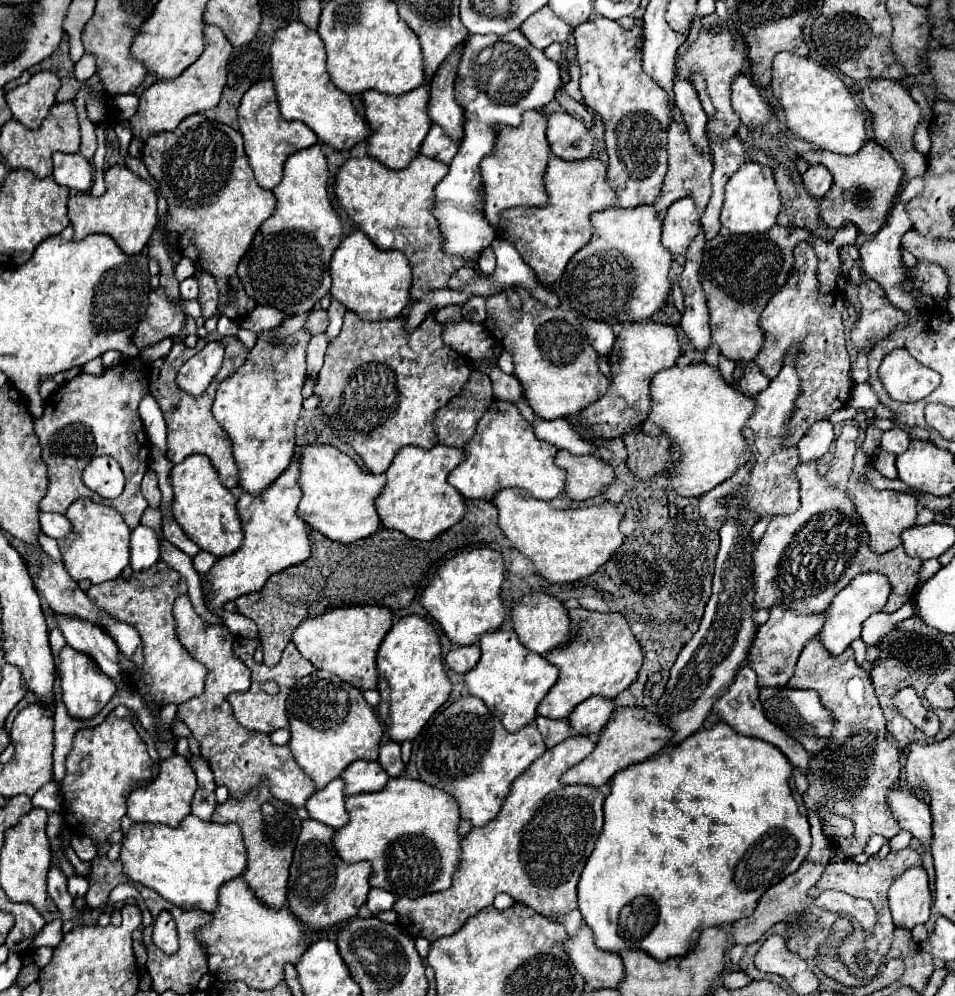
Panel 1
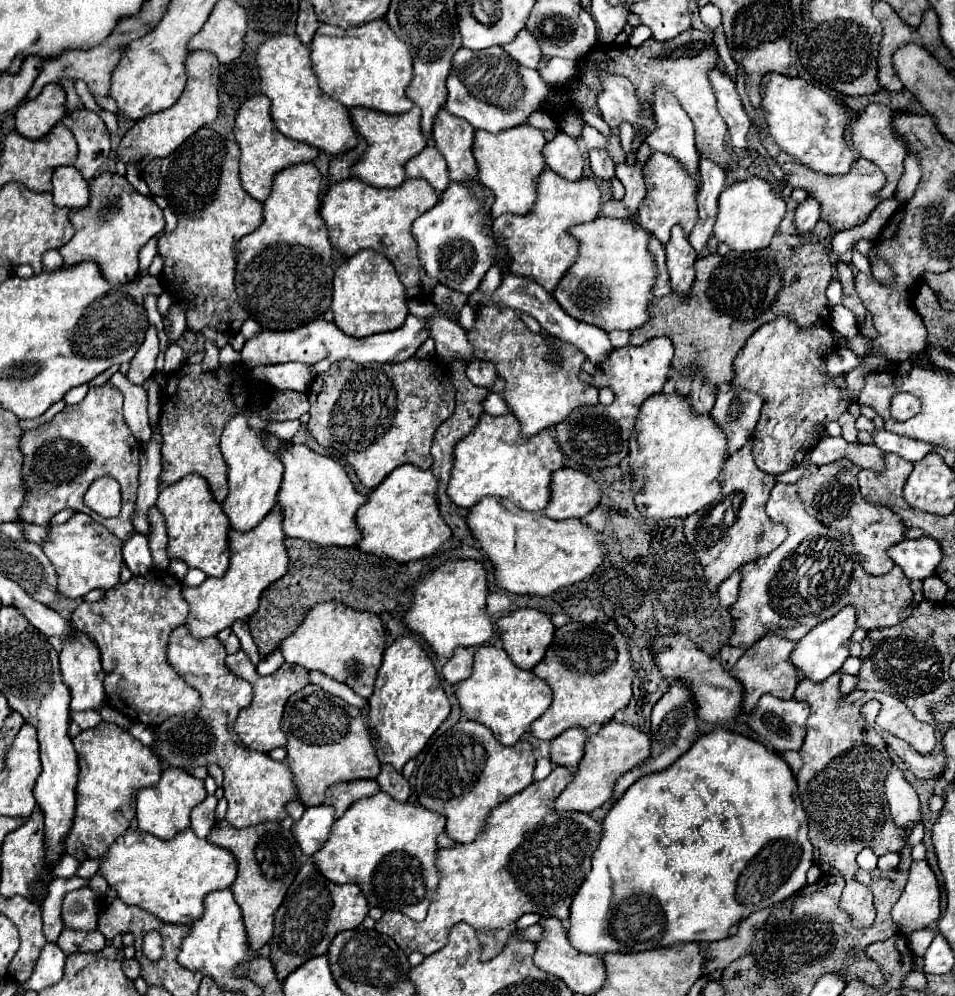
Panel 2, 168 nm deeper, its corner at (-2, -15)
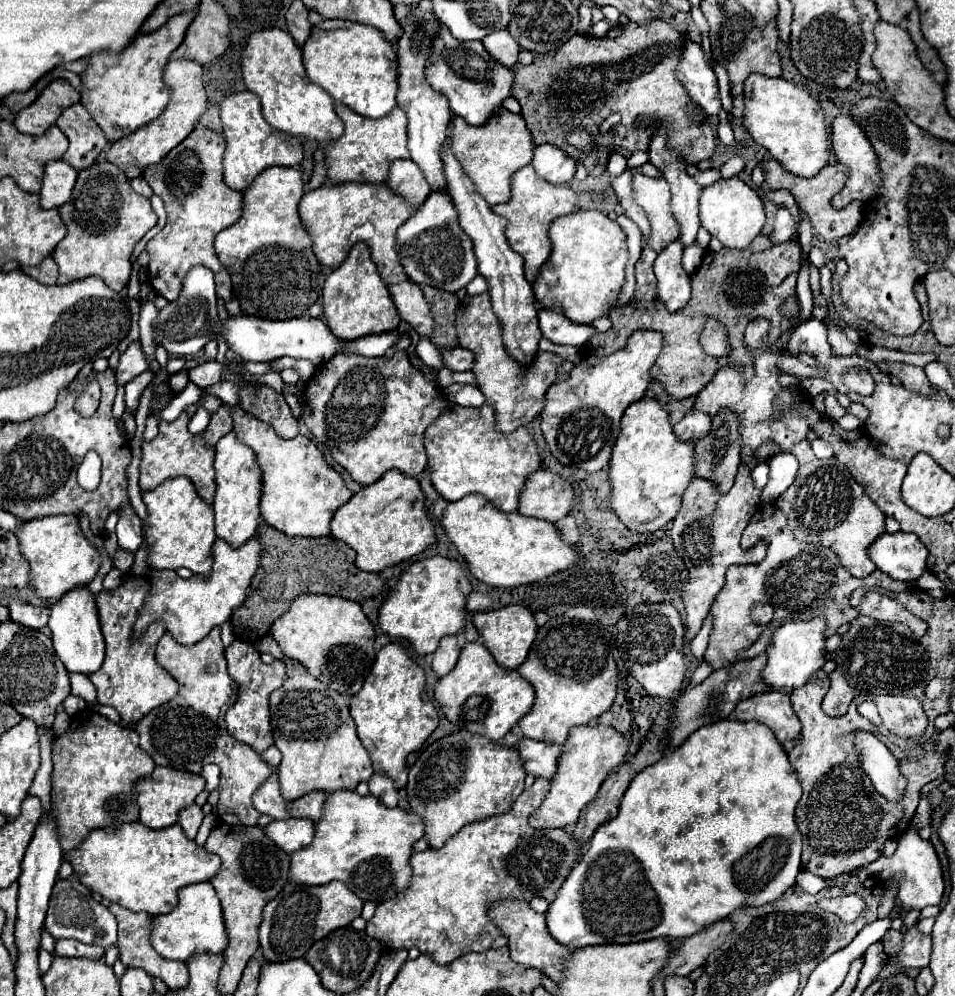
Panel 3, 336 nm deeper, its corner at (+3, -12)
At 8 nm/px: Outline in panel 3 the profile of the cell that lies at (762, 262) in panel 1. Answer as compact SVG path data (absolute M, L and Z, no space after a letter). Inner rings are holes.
M759 235L747 249L737 251L737 249L721 249L719 253L707 253L705 259L711 259L703 267L693 273L693 295L683 311L667 311L665 305L659 299L653 301L639 301L633 299L623 307L617 307L611 311L611 323L613 327L607 333L595 333L595 339L591 339L587 353L593 355L593 349L597 355L609 355L611 351L619 351L625 347L625 339L643 329L659 331L663 333L663 351L659 359L655 361L651 369L651 377L661 381L665 391L675 397L675 399L685 399L685 397L695 397L717 373L717 369L729 365L729 363L745 363L747 361L747 351L743 347L743 331L747 323L755 317L767 317L771 323L777 323L777 331L781 331L783 341L779 341L785 347L785 335L791 329L797 329L801 323L801 317L785 317L783 315L783 303L789 297L795 297L795 283L797 283L797 273L789 275L781 285L773 287L767 283L765 275L749 265L749 255L757 251L771 249L773 241L769 235ZM709 319L721 319L727 329L731 353L727 357L711 357L705 355L701 343L699 343L699 333L703 331L703 325Z

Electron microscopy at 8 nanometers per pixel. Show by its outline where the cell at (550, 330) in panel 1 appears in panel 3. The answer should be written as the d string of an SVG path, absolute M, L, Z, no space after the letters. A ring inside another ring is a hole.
M489 293L469 297L469 301L459 305L457 309L459 345L473 351L475 355L473 373L477 377L479 389L487 397L489 405L495 409L497 429L501 433L511 433L517 427L531 423L543 411L545 393L555 383L557 367L563 363L563 357L549 351L537 351L535 359L529 365L521 365L503 347L501 333L503 333L503 327L491 309Z

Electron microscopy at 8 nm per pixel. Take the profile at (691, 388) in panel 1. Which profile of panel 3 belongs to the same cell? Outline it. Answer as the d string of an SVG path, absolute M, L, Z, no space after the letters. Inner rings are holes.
M645 397L629 405L621 419L621 433L615 441L611 463L609 463L609 479L611 479L611 507L617 517L633 531L633 533L653 533L661 529L667 521L675 519L679 513L679 505L687 485L695 479L695 445L691 441L681 441L673 433L673 425L669 413L657 399Z

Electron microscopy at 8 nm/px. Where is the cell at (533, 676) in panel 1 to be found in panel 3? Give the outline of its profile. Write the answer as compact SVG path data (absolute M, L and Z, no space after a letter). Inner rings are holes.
M473 641L463 647L453 671L437 681L435 699L439 701L445 717L455 727L479 733L489 741L499 741L511 731L513 725L519 723L519 719L525 717L525 713L531 711L535 701L535 689L519 675L519 671L497 665L497 661L483 643Z

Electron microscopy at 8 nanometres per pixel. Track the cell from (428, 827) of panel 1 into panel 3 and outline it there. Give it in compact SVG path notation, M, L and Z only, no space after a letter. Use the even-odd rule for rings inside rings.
M333 791L327 797L323 817L315 825L315 839L309 847L295 851L291 855L291 873L289 881L297 885L325 885L329 881L343 881L355 895L363 901L383 903L385 899L395 899L395 895L403 893L407 885L411 885L413 869L409 859L413 855L413 845L423 837L423 819L417 813L403 811L399 807L385 807L377 797L367 795L361 797L355 791Z

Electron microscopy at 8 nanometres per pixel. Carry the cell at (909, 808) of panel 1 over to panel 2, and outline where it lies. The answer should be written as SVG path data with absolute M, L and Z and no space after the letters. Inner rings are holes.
M892 764L886 780L884 780L884 794L890 802L890 812L896 824L902 828L910 826L912 822L920 820L920 800L912 784L904 778L902 770Z

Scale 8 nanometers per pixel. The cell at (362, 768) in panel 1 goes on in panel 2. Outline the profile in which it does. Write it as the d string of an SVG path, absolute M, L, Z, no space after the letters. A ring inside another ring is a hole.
M356 780L356 782L348 782L348 784L334 784L332 788L326 790L326 798L322 800L322 804L334 806L334 816L340 818L346 808L356 802L356 798L364 798L364 796L372 796L380 790L380 786L376 784L376 780Z

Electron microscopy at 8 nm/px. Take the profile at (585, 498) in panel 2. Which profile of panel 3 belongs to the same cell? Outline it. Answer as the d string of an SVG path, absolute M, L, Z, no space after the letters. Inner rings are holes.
M539 469L529 475L517 511L527 517L557 523L571 511L573 497L573 485L567 479L549 469Z

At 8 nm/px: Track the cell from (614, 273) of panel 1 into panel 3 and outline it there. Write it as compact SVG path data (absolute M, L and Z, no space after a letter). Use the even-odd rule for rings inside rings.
M579 209L577 213L571 213L567 217L559 217L553 221L549 227L549 237L551 237L551 257L543 265L541 275L533 283L533 291L537 301L543 303L543 307L561 311L565 317L569 317L575 323L593 323L599 317L607 317L611 309L615 307L619 293L625 285L625 267L629 261L629 251L627 251L627 235L625 231L617 225L617 221L609 219L601 211L587 211Z

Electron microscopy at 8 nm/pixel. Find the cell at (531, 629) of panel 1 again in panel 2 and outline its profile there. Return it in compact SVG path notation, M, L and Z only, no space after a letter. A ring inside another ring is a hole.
M520 608L510 616L502 616L496 626L502 632L504 650L522 670L536 666L554 636L550 616L534 608Z

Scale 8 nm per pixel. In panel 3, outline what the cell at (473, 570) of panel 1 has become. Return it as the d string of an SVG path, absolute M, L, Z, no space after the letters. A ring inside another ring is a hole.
M441 555L421 559L403 571L401 579L379 609L383 633L395 639L407 639L417 655L435 653L445 635L457 635L465 629L465 599L471 593L471 581L463 565Z

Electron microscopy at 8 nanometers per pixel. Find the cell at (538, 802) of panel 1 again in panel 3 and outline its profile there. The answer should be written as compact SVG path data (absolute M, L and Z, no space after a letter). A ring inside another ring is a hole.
M539 777L525 789L513 803L509 813L487 817L465 825L455 837L451 837L441 849L427 849L423 853L411 855L413 881L405 893L391 901L377 905L371 921L367 921L365 933L381 941L385 949L411 949L417 947L421 953L431 955L435 963L447 965L465 953L485 953L491 949L493 941L501 935L495 921L491 921L489 911L497 901L531 901L533 897L543 897L549 903L555 899L563 881L571 873L573 865L583 855L583 845L565 827L559 829L535 829L529 825L529 815L537 811L551 789L551 779Z

